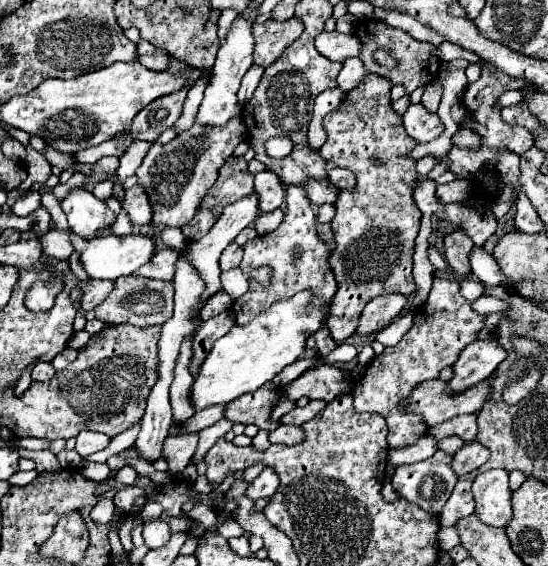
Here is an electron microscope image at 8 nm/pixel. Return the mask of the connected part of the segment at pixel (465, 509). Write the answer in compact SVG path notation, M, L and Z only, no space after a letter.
M474 470L470 474L458 476L458 484L456 484L450 500L446 502L446 506L440 512L440 524L442 526L454 526L460 518L470 516L474 512L475 501L471 488L476 474L478 472Z

